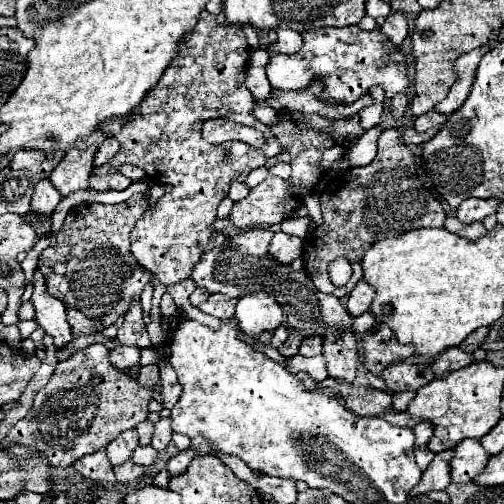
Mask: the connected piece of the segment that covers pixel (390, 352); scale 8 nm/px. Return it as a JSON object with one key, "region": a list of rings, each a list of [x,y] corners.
{"region":[[[380,324],[376,332],[368,334],[362,340],[362,350],[364,350],[364,364],[372,374],[380,374],[388,364],[404,360],[414,354],[414,348],[400,344],[392,334],[392,330],[386,328],[386,324]]]}

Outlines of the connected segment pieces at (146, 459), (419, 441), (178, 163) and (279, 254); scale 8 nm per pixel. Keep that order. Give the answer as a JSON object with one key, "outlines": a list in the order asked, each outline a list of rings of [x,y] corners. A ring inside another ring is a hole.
{"outlines":[[[[138,446],[132,454],[134,464],[140,464],[140,466],[150,466],[154,464],[156,458],[158,458],[158,452],[152,446]]],[[[420,422],[414,426],[414,434],[416,434],[416,448],[424,448],[432,436],[432,424],[430,422]]],[[[204,10],[190,36],[186,36],[186,44],[178,48],[174,64],[166,68],[162,80],[158,80],[146,100],[142,100],[140,110],[122,118],[110,118],[100,125],[106,137],[115,137],[120,142],[120,152],[110,158],[110,162],[96,166],[96,176],[112,174],[114,168],[130,162],[144,168],[152,182],[172,186],[172,192],[165,193],[158,204],[136,222],[130,238],[132,254],[138,264],[154,272],[166,286],[190,278],[194,264],[200,260],[212,236],[208,226],[216,220],[216,208],[220,200],[226,198],[230,184],[234,180],[244,182],[250,170],[264,166],[265,160],[280,154],[280,144],[268,126],[250,116],[254,98],[244,86],[250,46],[246,34],[235,27],[239,26],[220,26],[216,18]],[[210,118],[228,118],[252,126],[264,132],[266,142],[262,148],[252,148],[237,140],[208,144],[202,140],[200,130]]],[[[276,232],[268,246],[270,258],[278,260],[280,264],[290,264],[294,258],[302,256],[302,250],[304,250],[304,240],[296,236],[288,236],[284,232]]]]}

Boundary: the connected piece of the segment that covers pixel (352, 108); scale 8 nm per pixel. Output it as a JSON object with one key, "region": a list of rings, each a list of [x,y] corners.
{"region":[[[310,84],[310,88],[302,88],[302,92],[278,92],[266,102],[276,110],[296,110],[306,114],[320,114],[328,120],[338,120],[358,114],[374,100],[372,96],[360,96],[354,104],[330,104],[328,100],[322,100],[322,84]]]}

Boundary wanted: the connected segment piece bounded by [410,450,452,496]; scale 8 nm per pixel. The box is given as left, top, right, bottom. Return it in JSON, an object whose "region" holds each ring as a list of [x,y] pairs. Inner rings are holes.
{"region":[[[440,452],[434,456],[434,460],[430,462],[430,466],[424,470],[420,482],[412,488],[412,496],[420,496],[420,494],[428,494],[434,490],[446,490],[446,486],[450,484],[450,462],[452,452]]]}

